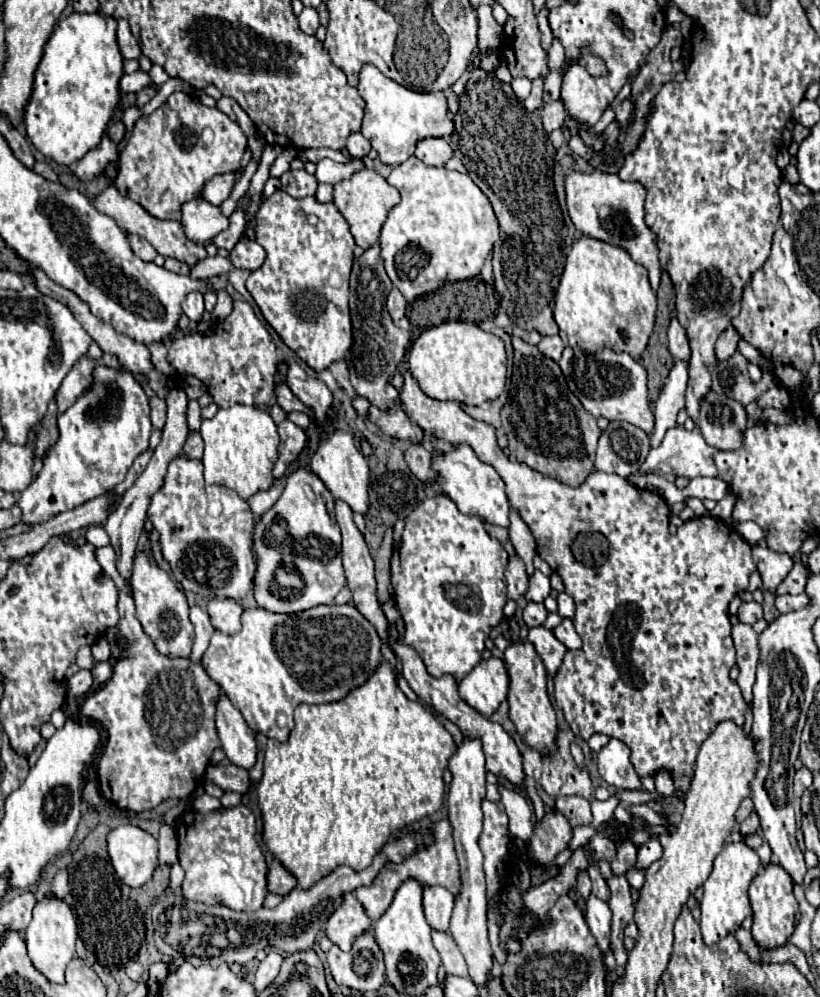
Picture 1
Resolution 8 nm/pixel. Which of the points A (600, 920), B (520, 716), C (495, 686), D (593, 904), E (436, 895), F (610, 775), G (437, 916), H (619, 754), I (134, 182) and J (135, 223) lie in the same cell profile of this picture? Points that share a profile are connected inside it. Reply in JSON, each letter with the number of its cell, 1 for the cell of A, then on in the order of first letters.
{"A":1,"B":2,"C":3,"D":1,"E":4,"F":5,"G":4,"H":5,"I":6,"J":7}

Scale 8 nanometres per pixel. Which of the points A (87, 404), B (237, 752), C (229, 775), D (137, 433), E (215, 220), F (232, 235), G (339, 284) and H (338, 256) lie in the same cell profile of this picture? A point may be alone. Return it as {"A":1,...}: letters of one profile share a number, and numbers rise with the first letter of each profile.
{"A":1,"B":2,"C":3,"D":1,"E":4,"F":5,"G":6,"H":6}

